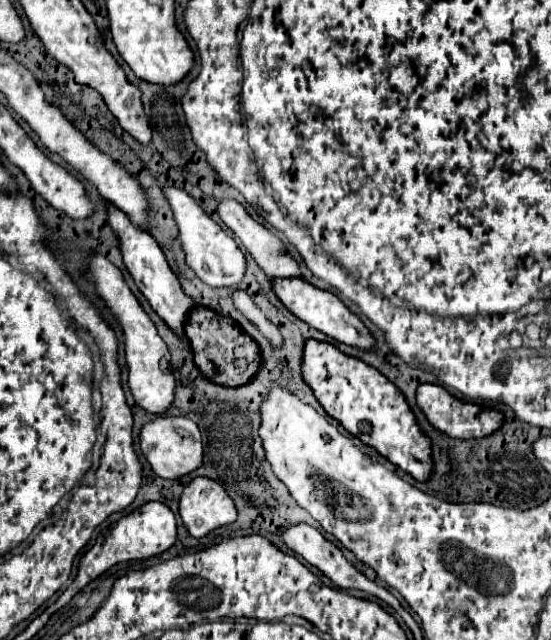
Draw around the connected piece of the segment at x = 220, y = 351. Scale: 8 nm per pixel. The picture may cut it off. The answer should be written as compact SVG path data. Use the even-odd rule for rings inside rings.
M197 305L191 309L185 323L185 337L193 351L193 361L197 369L213 383L221 383L225 387L239 387L247 383L259 367L257 343L233 319L223 317L207 307ZM213 367L219 367L219 375L213 375Z

